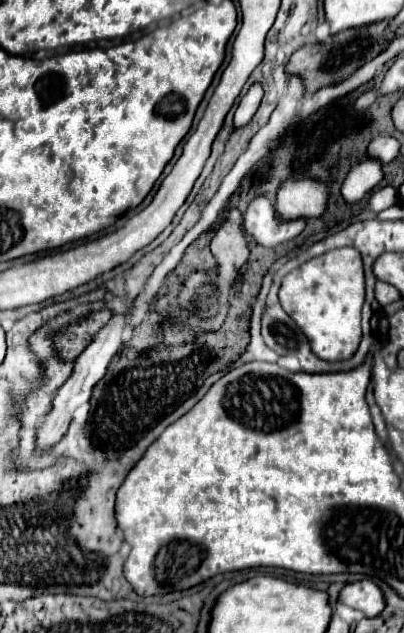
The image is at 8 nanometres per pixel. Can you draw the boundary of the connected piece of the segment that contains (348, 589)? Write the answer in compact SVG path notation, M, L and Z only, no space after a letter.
M368 579L342 587L338 601L352 609L362 611L366 617L376 617L384 609L382 591Z

